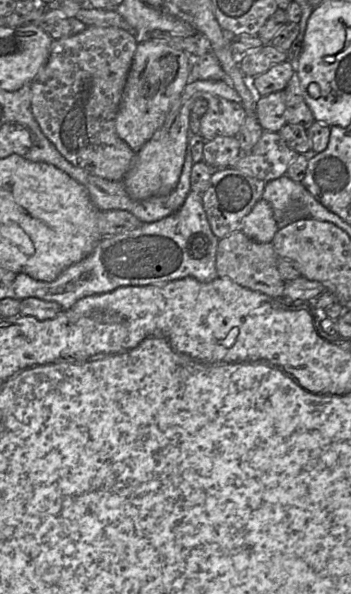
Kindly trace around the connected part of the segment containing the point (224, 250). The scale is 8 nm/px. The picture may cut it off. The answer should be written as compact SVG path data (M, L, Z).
M237 231L218 241L216 252L217 277L229 279L241 287L271 298L284 298L286 281L279 272L278 258L272 243L259 243L250 239L242 231Z

